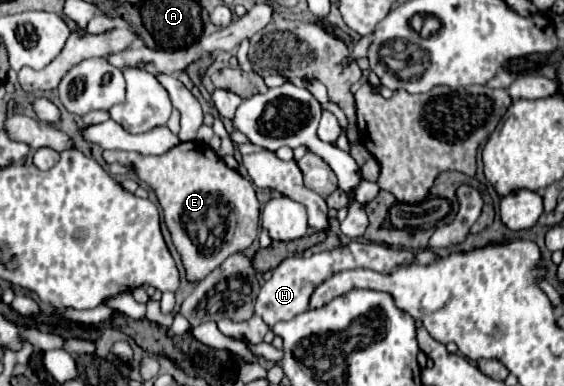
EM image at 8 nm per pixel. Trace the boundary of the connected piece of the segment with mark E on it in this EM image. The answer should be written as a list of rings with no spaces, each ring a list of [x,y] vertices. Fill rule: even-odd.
[[[181,142],[161,156],[105,150],[103,158],[109,164],[121,162],[137,168],[137,176],[155,190],[189,282],[207,278],[207,274],[221,266],[231,254],[249,248],[257,238],[259,200],[253,182],[227,168],[207,144]]]

